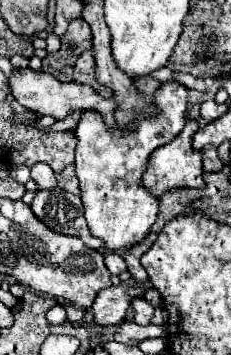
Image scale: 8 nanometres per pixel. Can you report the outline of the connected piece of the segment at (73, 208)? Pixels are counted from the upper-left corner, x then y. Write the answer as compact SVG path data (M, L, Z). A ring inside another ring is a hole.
M38 190L30 208L54 232L76 236L88 248L94 248L94 250L100 250L104 246L104 240L92 236L86 226L84 206L82 206L80 196L64 194L60 190L56 190L56 192Z

